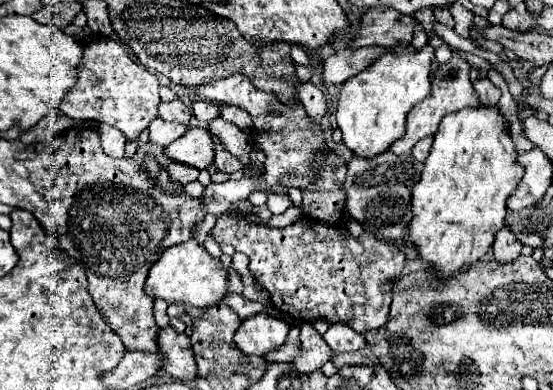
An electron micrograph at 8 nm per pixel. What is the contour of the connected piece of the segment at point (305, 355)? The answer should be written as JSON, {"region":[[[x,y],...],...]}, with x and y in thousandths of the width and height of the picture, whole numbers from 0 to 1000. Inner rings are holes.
{"region":[[[546,826],[546,897],[539,903],[539,913],[528,923],[528,933],[535,938],[535,949],[542,949],[546,959],[561,959],[575,944],[582,944],[597,913],[600,897],[597,887],[586,877],[586,867],[568,846],[568,836],[561,826]]]}

